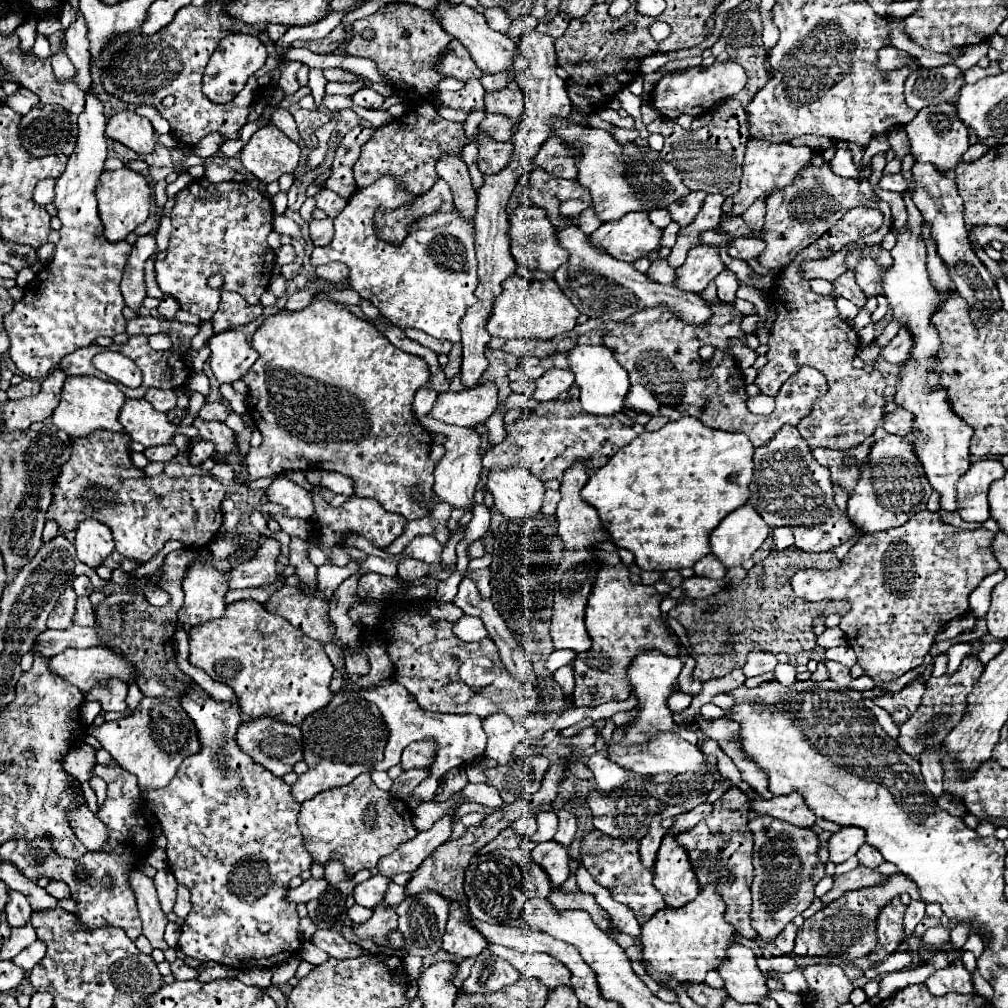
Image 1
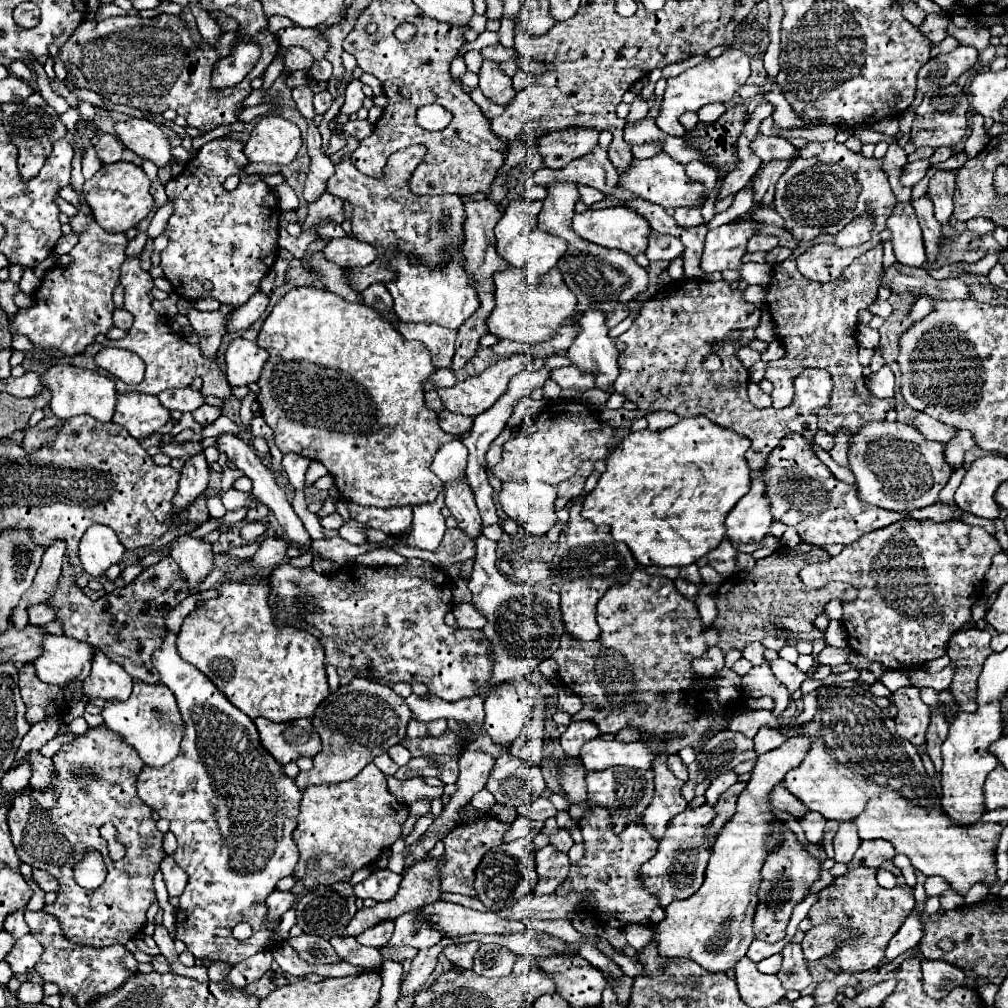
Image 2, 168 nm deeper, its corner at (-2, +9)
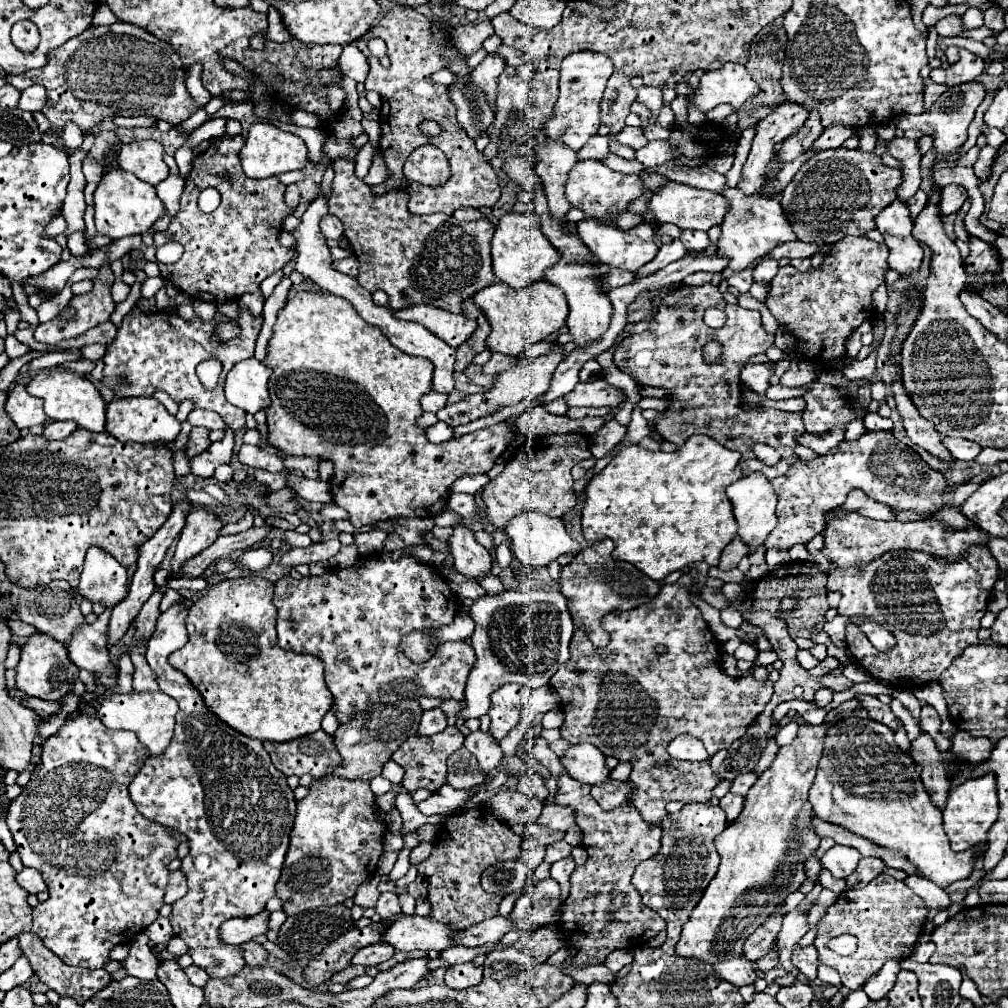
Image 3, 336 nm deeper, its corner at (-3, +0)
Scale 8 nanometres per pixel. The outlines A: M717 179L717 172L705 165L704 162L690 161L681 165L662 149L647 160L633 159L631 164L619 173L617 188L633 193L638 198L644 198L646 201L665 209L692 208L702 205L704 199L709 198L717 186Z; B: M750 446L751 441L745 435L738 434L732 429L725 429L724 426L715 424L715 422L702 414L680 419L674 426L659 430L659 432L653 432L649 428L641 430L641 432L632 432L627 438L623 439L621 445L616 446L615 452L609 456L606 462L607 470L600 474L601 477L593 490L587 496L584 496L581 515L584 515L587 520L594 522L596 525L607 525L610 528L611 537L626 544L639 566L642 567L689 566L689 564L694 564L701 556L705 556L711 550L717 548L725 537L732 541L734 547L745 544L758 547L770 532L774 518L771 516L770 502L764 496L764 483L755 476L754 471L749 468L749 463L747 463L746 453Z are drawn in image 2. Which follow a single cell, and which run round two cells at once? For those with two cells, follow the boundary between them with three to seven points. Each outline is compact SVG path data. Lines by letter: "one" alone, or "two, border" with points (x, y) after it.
A: two, border (684, 165), (685, 172), (703, 186), (704, 198)
B: two, border (754, 475), (751, 478), (750, 487), (731, 508), (724, 520), (726, 536)

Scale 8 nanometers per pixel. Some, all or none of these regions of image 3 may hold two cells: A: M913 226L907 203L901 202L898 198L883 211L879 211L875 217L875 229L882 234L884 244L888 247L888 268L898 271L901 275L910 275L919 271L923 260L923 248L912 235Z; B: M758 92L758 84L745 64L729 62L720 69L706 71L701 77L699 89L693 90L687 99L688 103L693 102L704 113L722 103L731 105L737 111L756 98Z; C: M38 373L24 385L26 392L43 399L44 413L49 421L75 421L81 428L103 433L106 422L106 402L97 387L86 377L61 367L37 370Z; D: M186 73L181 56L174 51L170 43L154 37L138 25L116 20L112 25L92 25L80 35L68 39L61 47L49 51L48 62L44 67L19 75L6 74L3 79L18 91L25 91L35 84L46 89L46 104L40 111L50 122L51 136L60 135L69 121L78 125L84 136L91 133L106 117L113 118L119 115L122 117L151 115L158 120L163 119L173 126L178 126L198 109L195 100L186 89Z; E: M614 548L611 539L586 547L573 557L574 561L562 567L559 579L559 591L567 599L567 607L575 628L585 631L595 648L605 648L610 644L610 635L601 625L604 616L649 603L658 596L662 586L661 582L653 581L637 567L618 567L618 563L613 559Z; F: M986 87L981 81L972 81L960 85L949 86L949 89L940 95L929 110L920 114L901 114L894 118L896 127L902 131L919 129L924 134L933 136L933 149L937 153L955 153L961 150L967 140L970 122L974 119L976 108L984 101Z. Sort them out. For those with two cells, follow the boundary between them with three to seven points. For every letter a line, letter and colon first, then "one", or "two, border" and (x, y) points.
A: one
B: one
C: one
D: one
E: one
F: one

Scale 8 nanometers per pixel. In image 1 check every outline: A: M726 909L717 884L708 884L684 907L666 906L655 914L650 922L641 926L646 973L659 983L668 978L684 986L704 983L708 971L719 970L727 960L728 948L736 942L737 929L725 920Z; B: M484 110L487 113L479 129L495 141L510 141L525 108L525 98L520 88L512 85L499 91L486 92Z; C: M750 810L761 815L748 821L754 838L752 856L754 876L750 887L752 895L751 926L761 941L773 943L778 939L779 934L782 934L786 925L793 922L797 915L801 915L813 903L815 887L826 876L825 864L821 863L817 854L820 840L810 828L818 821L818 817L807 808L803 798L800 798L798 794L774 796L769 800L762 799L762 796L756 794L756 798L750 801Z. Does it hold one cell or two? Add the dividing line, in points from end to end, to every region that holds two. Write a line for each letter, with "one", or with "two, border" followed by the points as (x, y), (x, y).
A: one
B: two, border (487, 113), (497, 112), (505, 114), (513, 120), (515, 128)
C: two, border (761, 816), (767, 814), (794, 826), (810, 828)

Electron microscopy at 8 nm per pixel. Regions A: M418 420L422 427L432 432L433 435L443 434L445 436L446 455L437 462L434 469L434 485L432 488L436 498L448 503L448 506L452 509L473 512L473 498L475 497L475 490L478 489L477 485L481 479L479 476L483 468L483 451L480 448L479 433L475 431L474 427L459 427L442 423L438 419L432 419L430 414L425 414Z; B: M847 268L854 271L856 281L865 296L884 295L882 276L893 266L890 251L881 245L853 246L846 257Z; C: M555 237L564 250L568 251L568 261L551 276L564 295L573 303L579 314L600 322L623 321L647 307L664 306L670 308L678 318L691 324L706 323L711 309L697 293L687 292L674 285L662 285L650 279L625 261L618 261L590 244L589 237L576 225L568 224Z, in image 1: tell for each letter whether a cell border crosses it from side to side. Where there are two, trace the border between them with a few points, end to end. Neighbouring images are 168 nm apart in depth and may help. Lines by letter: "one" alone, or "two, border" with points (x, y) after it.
A: one
B: one
C: one

